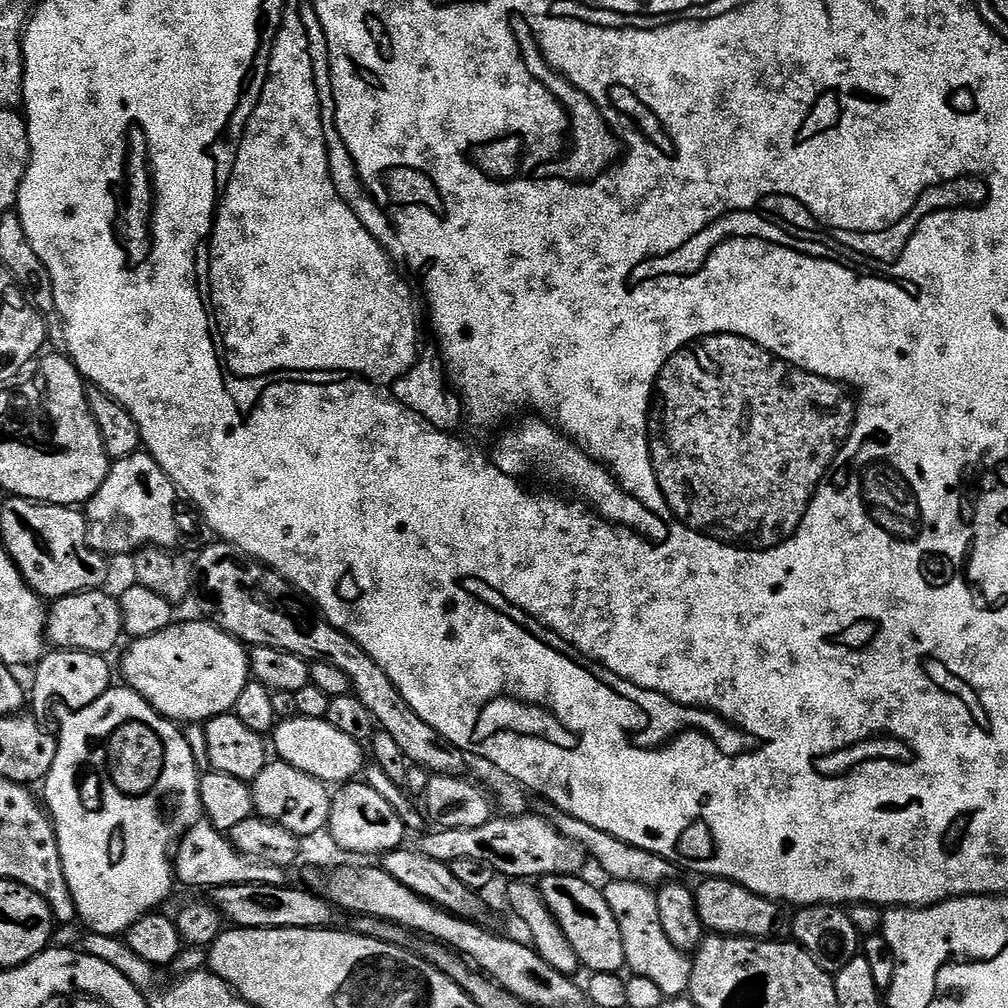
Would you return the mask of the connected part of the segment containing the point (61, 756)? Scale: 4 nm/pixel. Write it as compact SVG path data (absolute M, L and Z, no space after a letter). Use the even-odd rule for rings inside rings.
M109 687L108 691L102 694L102 698L98 698L90 706L75 709L71 714L68 714L60 732L58 731L54 766L50 766L50 774L42 782L42 789L44 788L42 800L46 805L46 811L52 825L56 827L56 841L62 858L62 870L66 874L66 882L72 895L72 901L76 903L79 923L85 929L88 927L89 933L97 932L107 936L120 936L127 933L128 928L134 926L134 922L138 922L138 918L155 913L159 909L156 908L159 904L167 902L168 895L172 892L172 884L174 885L174 849L178 841L190 830L190 826L194 826L202 819L200 807L200 777L202 772L190 750L187 735L183 731L179 732L176 729L179 727L173 721L167 720L165 716L155 712L146 702L146 698L138 695L133 688L116 687Z

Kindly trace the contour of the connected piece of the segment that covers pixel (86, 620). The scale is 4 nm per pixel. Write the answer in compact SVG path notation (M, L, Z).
M104 590L78 592L75 596L61 596L59 600L51 601L47 609L47 643L56 650L108 654L120 636L125 635L125 630L119 599L106 593Z

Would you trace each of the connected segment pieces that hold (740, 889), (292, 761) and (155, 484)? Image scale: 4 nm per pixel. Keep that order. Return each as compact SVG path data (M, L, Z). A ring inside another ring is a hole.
M704 878L699 882L700 888L695 889L696 905L709 933L717 936L742 936L746 940L791 937L794 912L781 901L754 894L746 886L733 880Z
M299 715L292 720L281 720L270 733L270 744L275 755L284 763L294 766L302 774L310 774L315 780L329 786L355 781L365 771L365 745L334 730L327 718L315 720Z
M141 450L115 461L108 469L106 482L86 505L89 542L97 552L109 557L132 554L145 546L179 549L184 528L176 513L176 496L176 483L149 452Z

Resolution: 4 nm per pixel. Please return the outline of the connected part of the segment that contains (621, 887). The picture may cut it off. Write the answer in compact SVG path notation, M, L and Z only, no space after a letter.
M614 880L603 885L602 891L618 927L625 947L625 965L635 975L650 978L658 990L662 990L665 998L680 998L688 992L692 962L689 953L678 950L678 946L666 938L666 930L662 930L662 922L658 918L658 902L653 889L636 882Z

